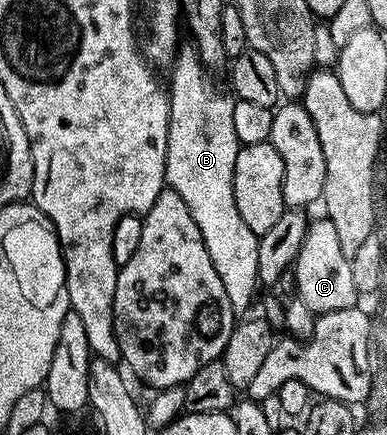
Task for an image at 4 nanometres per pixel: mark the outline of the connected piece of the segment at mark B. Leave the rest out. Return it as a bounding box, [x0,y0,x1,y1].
[165,47,260,314]

